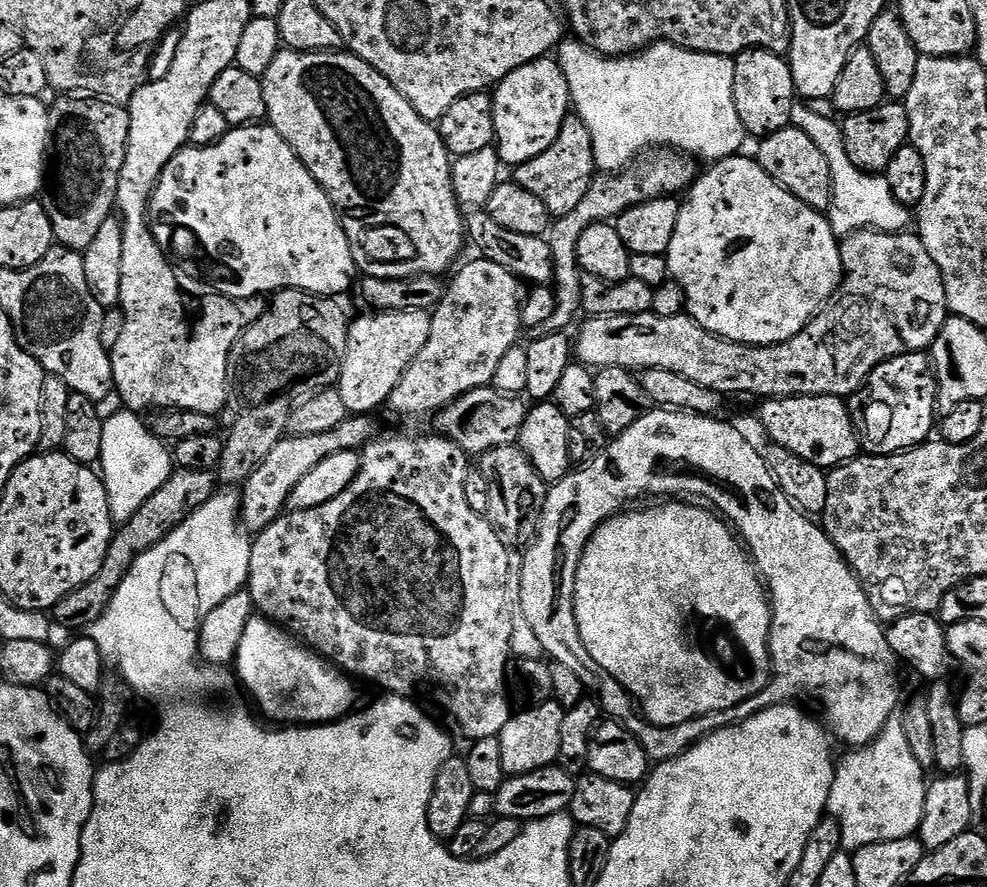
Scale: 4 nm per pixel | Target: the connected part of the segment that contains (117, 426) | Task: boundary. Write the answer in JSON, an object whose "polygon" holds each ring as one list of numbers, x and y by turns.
{"polygon":[[120,410,117,416,109,415,104,421,99,467,102,469,102,479,108,491,112,519,116,522,130,519,138,510,138,506,142,506,150,491,148,472,167,473,174,460,169,445,153,436,151,427,140,420,143,419,137,413]]}

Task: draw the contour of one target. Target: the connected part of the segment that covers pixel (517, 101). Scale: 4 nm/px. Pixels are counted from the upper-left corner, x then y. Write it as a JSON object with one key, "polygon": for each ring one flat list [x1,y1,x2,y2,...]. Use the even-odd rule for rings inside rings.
{"polygon":[[555,59,535,60,514,70,505,80,495,85,493,93,495,106,494,130,495,149,505,165,515,166,538,158,558,138,562,122,570,114,572,95,559,63]]}

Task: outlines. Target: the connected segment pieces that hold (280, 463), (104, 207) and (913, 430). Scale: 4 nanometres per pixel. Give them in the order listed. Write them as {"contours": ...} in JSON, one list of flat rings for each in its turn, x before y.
{"contours":[[[352,414,342,422,342,426,326,434,285,435,278,446,274,446,274,450,266,454,262,466,258,466,258,470,254,470,254,474,250,474,250,478,242,485,239,519,243,527,249,533,259,534,285,515,294,486,298,486,298,482,302,482,302,478,306,478,306,474,310,474,310,470,314,470,318,462,322,462,330,454,363,449,377,435,378,429,372,425,372,419,368,414]],[[61,98,48,110,50,151,46,157,46,179,42,189,42,203,50,218,52,235,61,248,83,254,94,242,102,222,113,215,118,194,118,178,122,162,126,162,126,146,130,138,130,117,127,107,103,98]],[[927,351,903,352,900,356,892,356,883,360,866,381,862,397,864,401,858,410,852,412,852,422,856,426,856,434,865,453,874,456,891,456,893,452,906,452,917,444,923,444,933,435,934,425,938,420,936,402,936,374,932,371,932,361]]]}

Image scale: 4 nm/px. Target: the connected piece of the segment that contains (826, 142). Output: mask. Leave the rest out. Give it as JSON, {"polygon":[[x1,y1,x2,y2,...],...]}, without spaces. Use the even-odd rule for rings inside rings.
{"polygon":[[797,102,792,108,791,127,802,130,802,134,807,134,809,138,814,138,814,146,818,146,818,150,822,150,822,154,826,154,826,162,830,162,830,174,832,175,832,204,826,210,826,215,830,226,834,230,837,238,851,236,853,232,862,232,871,230,873,232,902,232,909,227,908,216,909,209,903,208,898,202,898,198,894,198,894,194,890,190,887,179,883,175,863,172,854,166,854,162,850,162,850,158,846,158,846,142,844,141,844,129,839,123,836,124,824,112,819,112,819,107,809,106,804,102]]}

